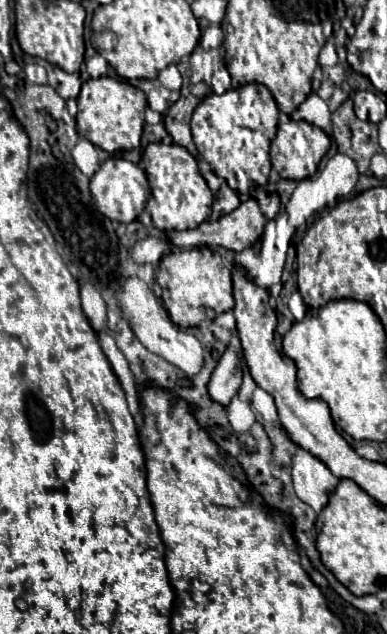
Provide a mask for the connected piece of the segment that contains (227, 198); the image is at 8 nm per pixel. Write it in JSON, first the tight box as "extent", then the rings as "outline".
{"extent":[206,173,240,219],"outline":[[[212,173],[212,175],[206,175],[206,179],[210,179],[208,183],[210,183],[210,187],[216,195],[216,203],[212,207],[212,217],[210,219],[220,219],[222,215],[234,211],[240,205],[240,199],[238,199],[236,191],[232,191],[222,177]]]}

